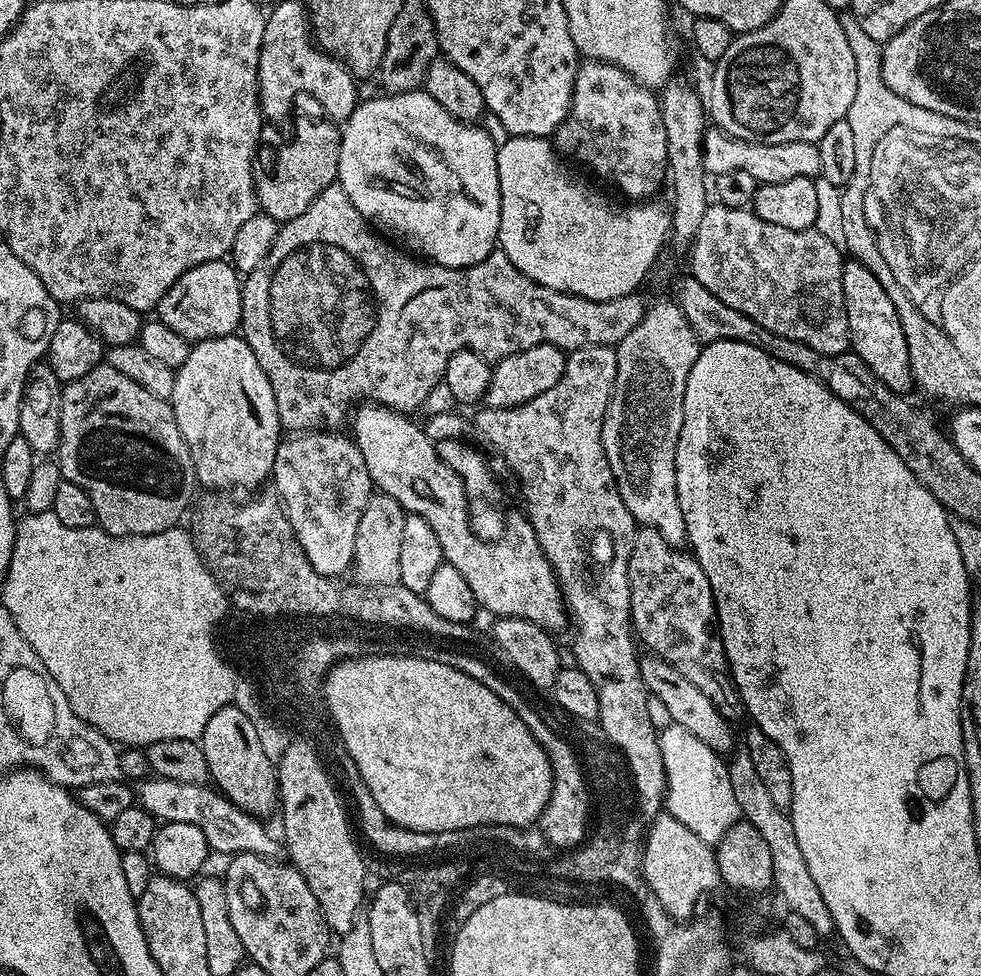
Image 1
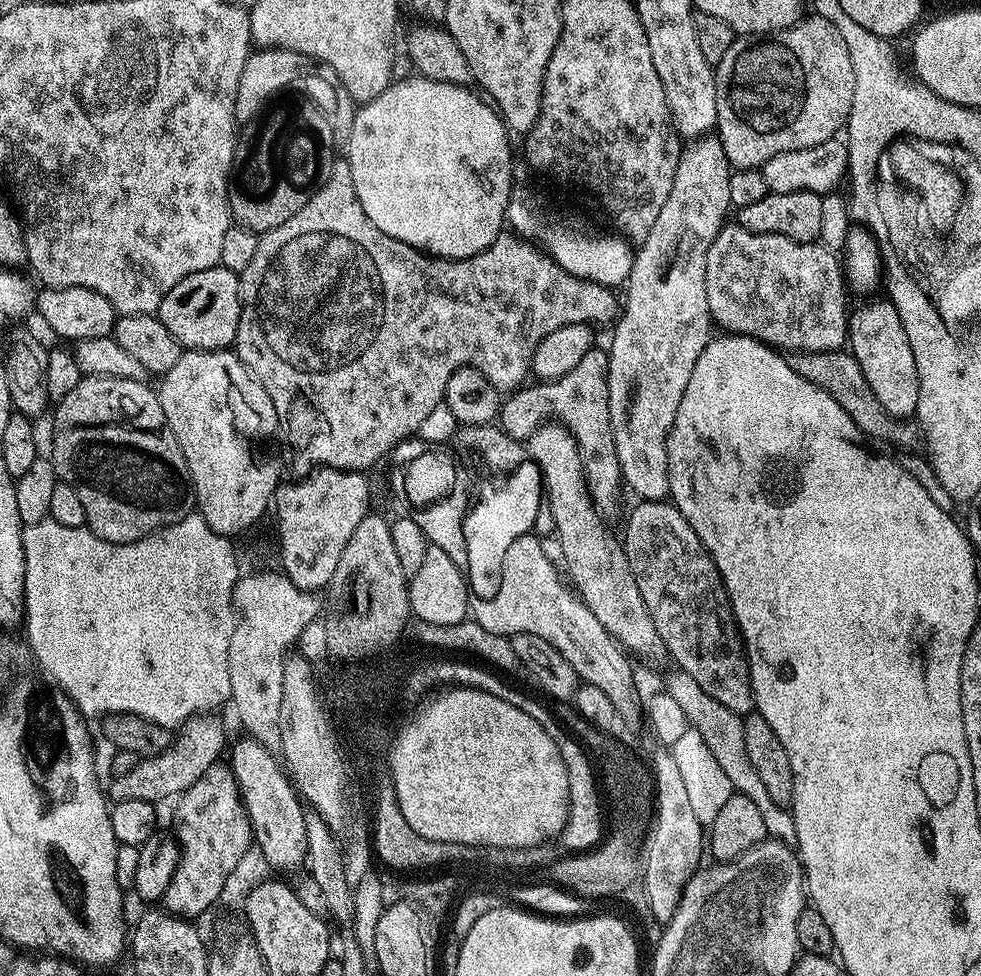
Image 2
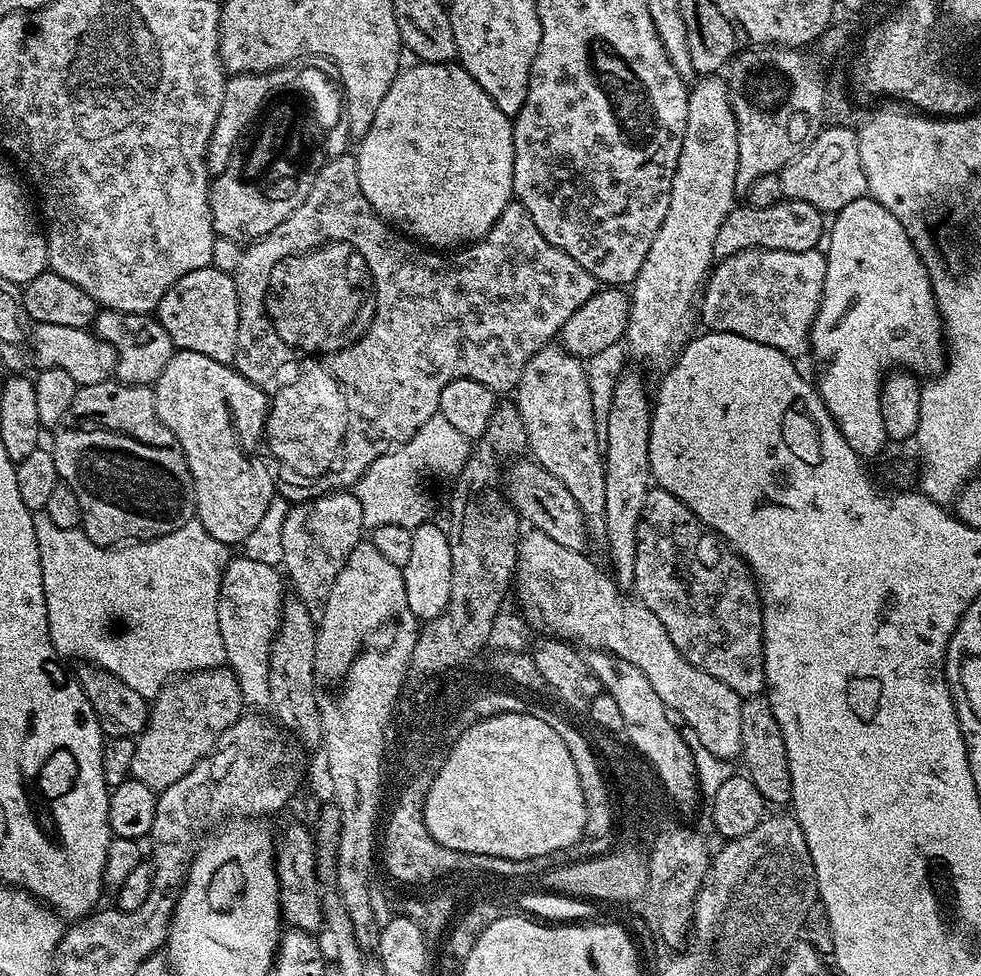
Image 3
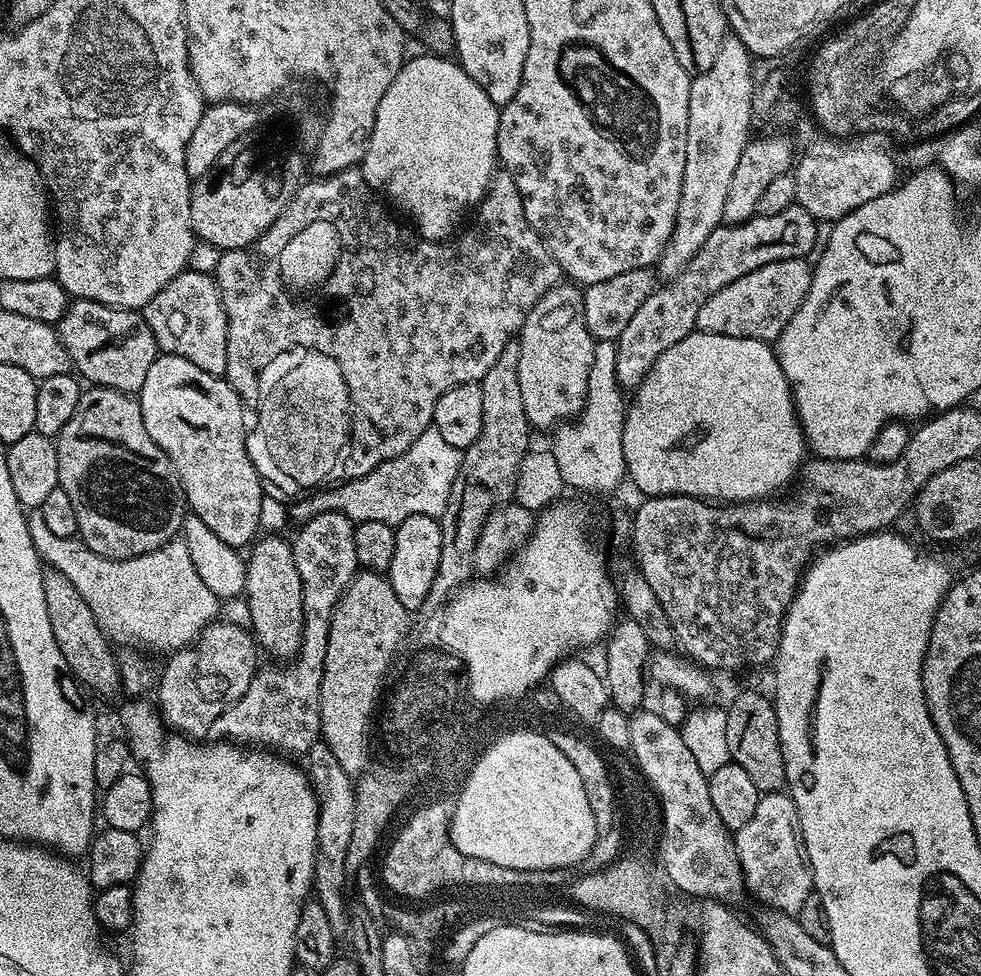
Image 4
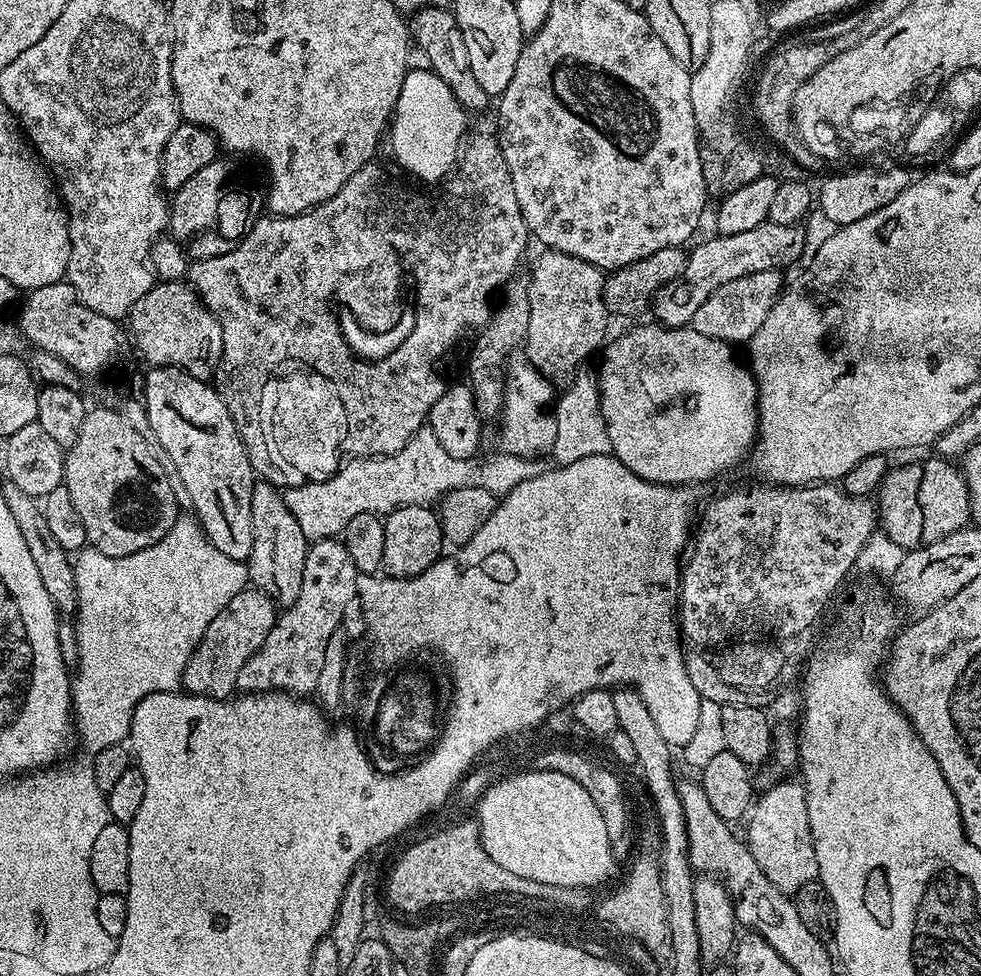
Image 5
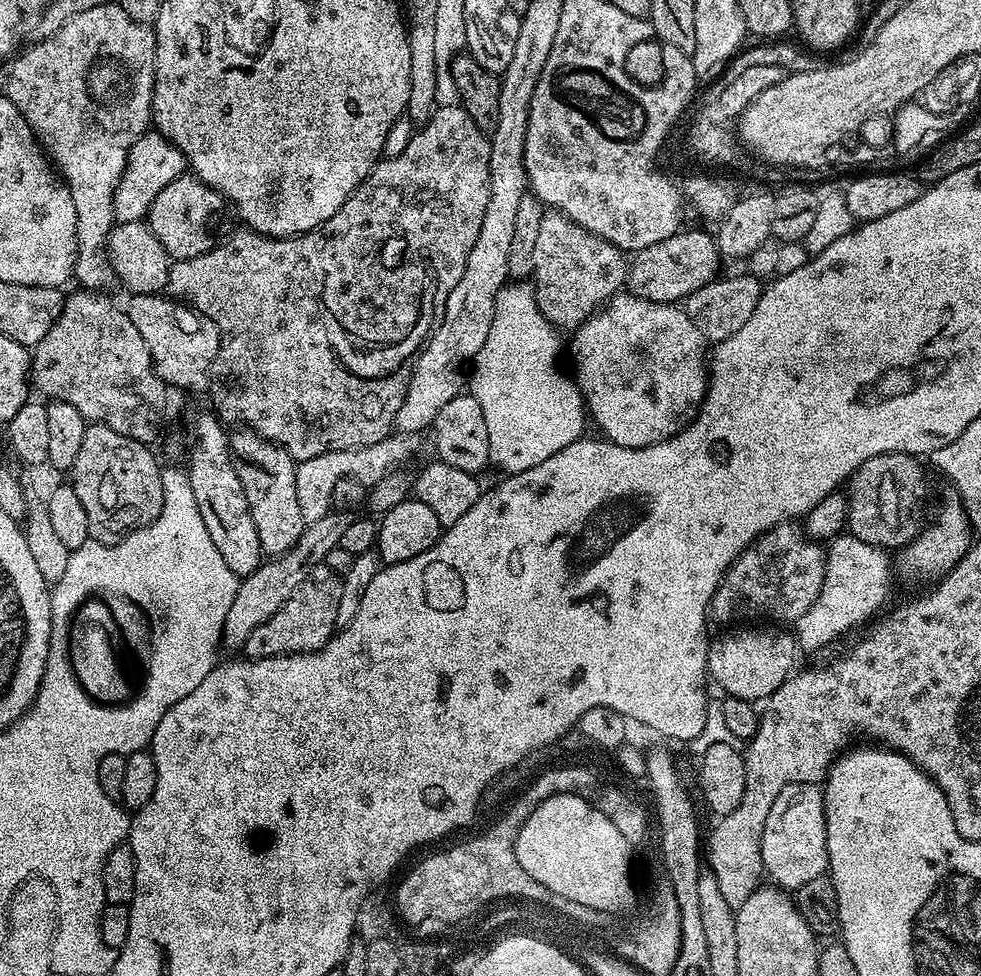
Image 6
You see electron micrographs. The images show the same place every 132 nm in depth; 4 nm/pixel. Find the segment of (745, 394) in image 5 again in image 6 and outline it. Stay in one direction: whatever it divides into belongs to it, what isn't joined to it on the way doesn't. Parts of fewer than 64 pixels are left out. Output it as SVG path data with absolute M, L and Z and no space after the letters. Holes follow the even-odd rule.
M624 290L612 297L599 312L594 313L591 318L584 321L579 328L575 329L572 340L572 356L576 359L576 372L574 379L576 387L579 388L581 396L584 397L584 407L587 415L601 428L603 435L612 443L623 448L645 448L651 444L662 444L671 436L678 436L683 428L687 428L691 420L696 419L700 405L704 402L704 394L708 391L710 379L710 364L706 359L706 341L704 335L690 322L690 318L684 313L683 307L676 304L663 304L662 302L650 302L646 298L633 296L631 292Z

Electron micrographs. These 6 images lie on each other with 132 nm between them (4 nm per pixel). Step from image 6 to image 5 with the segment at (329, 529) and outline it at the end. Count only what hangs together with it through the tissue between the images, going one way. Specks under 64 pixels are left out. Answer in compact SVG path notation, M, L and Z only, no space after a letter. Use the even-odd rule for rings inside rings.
M255 586L234 594L218 618L206 626L206 634L202 634L196 649L190 654L190 662L186 662L184 667L183 691L196 698L222 700L231 697L237 691L238 670L242 670L258 646L266 642L266 634L270 634L276 624L277 615L276 601Z

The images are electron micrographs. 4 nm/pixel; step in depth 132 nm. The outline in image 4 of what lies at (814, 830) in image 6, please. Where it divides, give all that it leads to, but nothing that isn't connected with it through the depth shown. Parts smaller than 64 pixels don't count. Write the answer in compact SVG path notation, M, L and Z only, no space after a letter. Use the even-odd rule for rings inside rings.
M787 791L765 792L746 826L735 829L734 839L747 891L753 892L769 909L799 914L802 902L813 895L812 867L798 822L798 806Z

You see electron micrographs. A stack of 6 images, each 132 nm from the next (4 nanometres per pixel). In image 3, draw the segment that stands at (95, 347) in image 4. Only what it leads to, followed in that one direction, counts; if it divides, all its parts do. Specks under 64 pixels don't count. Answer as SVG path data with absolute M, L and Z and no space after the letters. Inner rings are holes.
M106 308L96 313L94 331L100 339L105 340L116 351L115 379L122 384L155 385L166 362L170 362L174 345L170 334L160 325L155 315L143 312L119 312Z

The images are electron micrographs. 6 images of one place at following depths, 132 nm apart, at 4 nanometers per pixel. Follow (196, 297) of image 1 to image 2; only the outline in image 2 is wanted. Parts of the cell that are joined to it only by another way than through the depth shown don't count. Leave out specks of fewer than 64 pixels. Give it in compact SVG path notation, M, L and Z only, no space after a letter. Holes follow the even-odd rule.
M222 267L198 270L190 278L182 278L170 294L162 298L159 310L162 326L174 334L181 349L197 352L219 352L235 345L240 325L240 278Z

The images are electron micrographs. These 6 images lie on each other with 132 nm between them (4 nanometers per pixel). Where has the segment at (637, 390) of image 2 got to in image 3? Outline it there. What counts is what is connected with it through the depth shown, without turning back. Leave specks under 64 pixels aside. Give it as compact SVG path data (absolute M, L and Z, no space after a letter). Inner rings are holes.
M723 75L706 76L695 81L691 85L688 94L688 109L686 110L686 134L682 138L682 150L678 158L678 166L674 174L674 182L670 190L670 210L666 210L666 218L662 218L662 226L658 226L658 234L654 234L654 242L650 242L650 254L646 254L646 262L642 262L642 270L638 270L635 280L630 285L630 303L628 306L628 331L626 333L626 348L634 357L645 360L652 368L664 370L671 365L672 361L680 355L685 344L693 339L692 316L694 320L694 309L698 304L698 297L710 275L710 269L714 264L714 242L718 238L718 230L722 230L722 222L726 222L728 215L732 213L737 203L738 193L736 190L736 171L738 170L738 126L736 115L732 109L732 103L728 97L728 81Z

